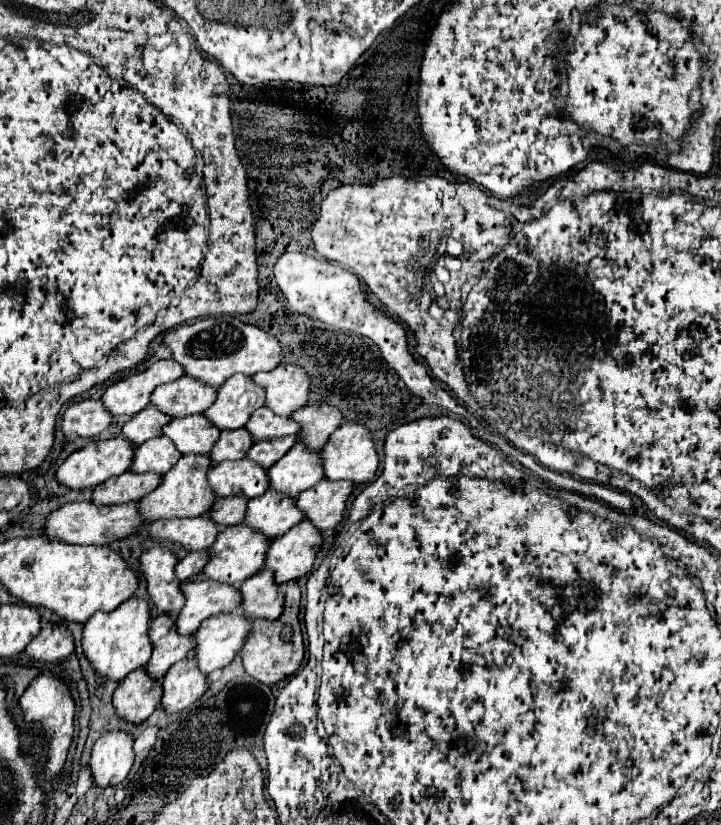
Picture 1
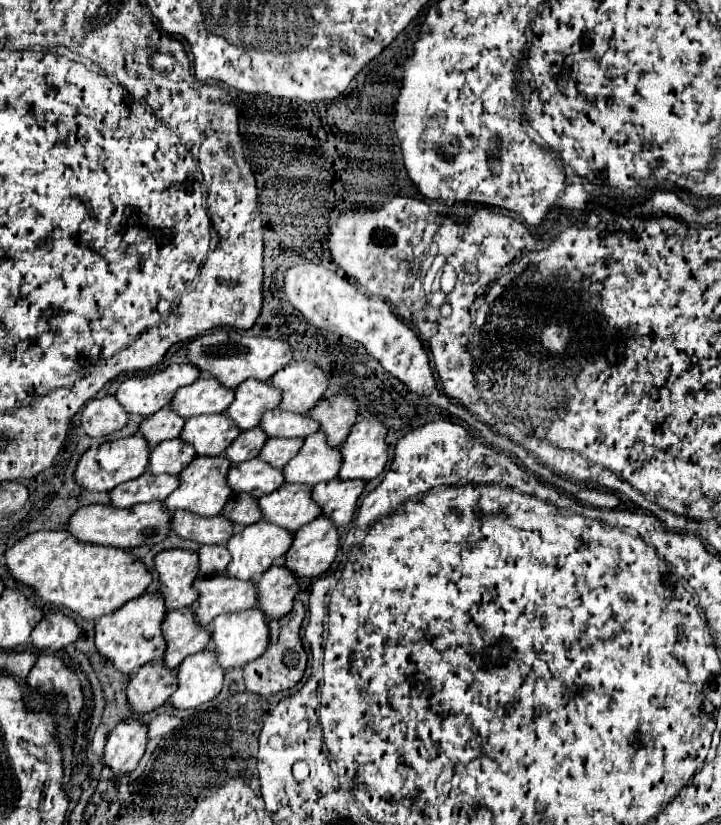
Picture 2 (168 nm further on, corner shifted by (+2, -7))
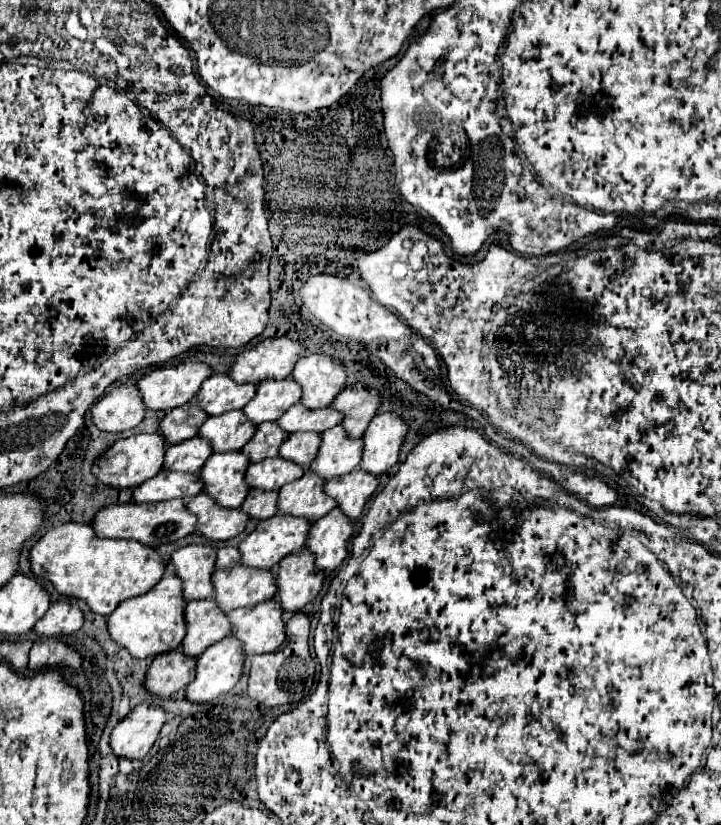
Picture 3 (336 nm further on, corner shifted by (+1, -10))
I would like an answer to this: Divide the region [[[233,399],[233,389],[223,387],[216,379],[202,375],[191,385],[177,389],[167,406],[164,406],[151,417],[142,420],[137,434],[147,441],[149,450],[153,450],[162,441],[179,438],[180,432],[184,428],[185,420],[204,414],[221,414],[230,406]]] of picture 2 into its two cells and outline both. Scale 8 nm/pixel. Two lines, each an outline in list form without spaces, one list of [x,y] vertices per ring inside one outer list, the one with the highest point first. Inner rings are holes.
[[[202,375],[191,385],[177,389],[167,406],[187,420],[204,414],[221,414],[233,399],[233,389],[223,387],[216,379]]]
[[[168,406],[142,420],[137,434],[147,441],[149,450],[153,450],[156,445],[175,438],[179,438],[180,432],[184,428],[185,420]]]

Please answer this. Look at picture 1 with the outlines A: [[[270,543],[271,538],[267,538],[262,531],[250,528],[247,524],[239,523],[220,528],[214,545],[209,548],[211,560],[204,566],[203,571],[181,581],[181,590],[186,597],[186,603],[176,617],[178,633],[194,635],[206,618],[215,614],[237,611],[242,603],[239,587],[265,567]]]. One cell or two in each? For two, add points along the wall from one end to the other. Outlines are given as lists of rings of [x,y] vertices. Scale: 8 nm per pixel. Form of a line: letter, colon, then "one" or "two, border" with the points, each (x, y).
A: two, border (201, 572), (215, 581), (229, 583), (238, 587)

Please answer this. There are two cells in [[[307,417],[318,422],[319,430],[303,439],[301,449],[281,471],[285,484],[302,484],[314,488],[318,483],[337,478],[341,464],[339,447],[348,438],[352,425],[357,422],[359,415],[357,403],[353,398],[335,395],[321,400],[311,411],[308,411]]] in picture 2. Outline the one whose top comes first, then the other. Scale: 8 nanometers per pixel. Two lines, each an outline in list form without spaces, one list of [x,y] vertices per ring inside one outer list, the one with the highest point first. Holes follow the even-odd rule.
[[[335,395],[321,400],[307,417],[317,421],[330,447],[339,448],[359,419],[357,403],[349,396]]]
[[[322,430],[308,435],[298,453],[281,470],[285,484],[314,488],[318,483],[337,478],[340,470],[339,448],[330,447]]]

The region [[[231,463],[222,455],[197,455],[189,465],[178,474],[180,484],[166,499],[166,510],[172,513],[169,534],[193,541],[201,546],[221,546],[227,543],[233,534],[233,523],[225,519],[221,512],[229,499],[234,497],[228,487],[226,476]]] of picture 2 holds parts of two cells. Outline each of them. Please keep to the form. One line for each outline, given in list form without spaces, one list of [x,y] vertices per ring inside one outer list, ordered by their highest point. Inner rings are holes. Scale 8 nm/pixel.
[[[197,455],[189,465],[178,474],[180,484],[166,499],[166,510],[174,514],[176,510],[184,510],[199,517],[215,517],[221,514],[226,502],[234,497],[233,491],[228,487],[226,476],[231,463],[222,455],[200,456]]]
[[[176,510],[169,524],[169,534],[193,541],[201,546],[221,546],[233,534],[233,523],[224,515],[199,517],[184,510]]]

